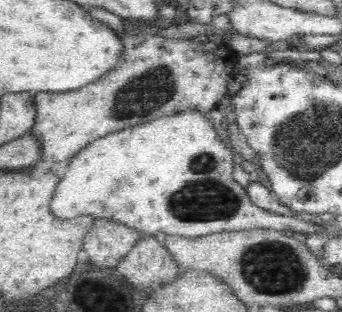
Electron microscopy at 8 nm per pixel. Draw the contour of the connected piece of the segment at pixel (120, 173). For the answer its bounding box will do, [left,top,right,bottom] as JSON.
[50,106,320,238]

